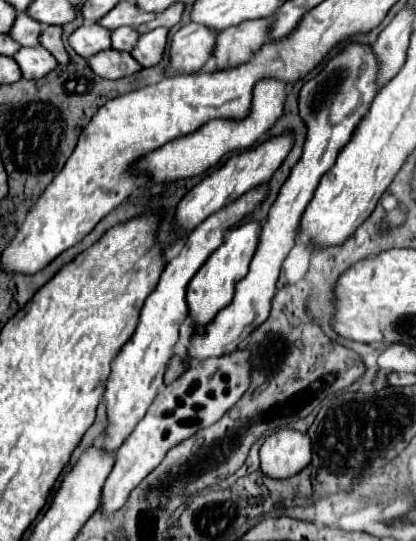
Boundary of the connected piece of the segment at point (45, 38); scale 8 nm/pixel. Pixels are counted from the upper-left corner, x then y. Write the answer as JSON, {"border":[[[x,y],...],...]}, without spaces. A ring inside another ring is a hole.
{"border":[[[46,26],[40,34],[40,46],[44,46],[58,64],[68,64],[68,54],[62,44],[62,28],[60,26]]]}

